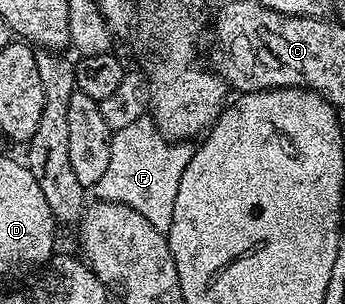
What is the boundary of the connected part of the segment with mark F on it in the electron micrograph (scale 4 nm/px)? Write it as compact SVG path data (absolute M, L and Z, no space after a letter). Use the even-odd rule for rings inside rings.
M149 116L138 118L112 133L108 169L93 188L94 193L102 201L123 203L141 212L158 231L166 233L172 226L181 175L192 159L193 150L194 145L188 141L164 137Z

